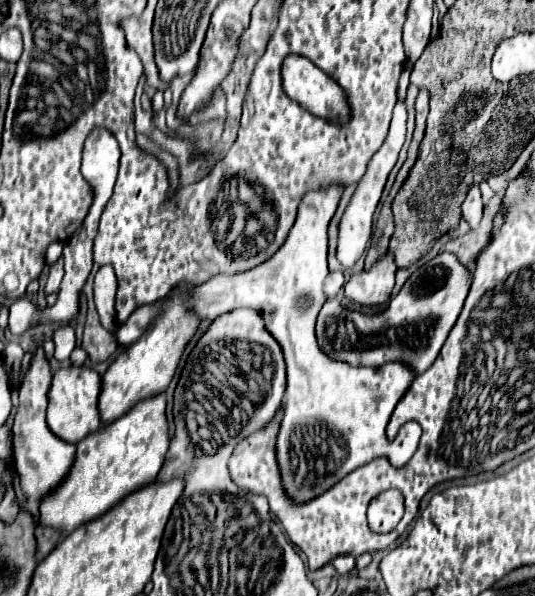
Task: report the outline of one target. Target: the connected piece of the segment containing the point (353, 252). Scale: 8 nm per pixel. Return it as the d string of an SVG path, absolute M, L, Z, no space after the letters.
M397 103L395 105L395 111L393 111L393 121L391 121L391 129L389 129L389 135L387 135L387 141L383 143L383 147L373 155L373 159L369 161L369 169L367 173L363 175L363 179L359 181L357 185L357 191L349 203L349 207L345 209L345 215L341 219L341 227L339 227L339 247L337 247L337 259L341 263L349 263L349 267L355 265L355 261L361 257L361 253L365 251L367 247L367 241L371 237L371 223L373 223L373 213L375 213L375 207L381 199L381 193L383 193L383 187L385 187L385 181L387 181L387 175L389 171L393 169L395 161L397 161L397 155L399 155L399 149L403 147L403 141L405 141L405 121L407 121L407 111L405 111L405 103Z

